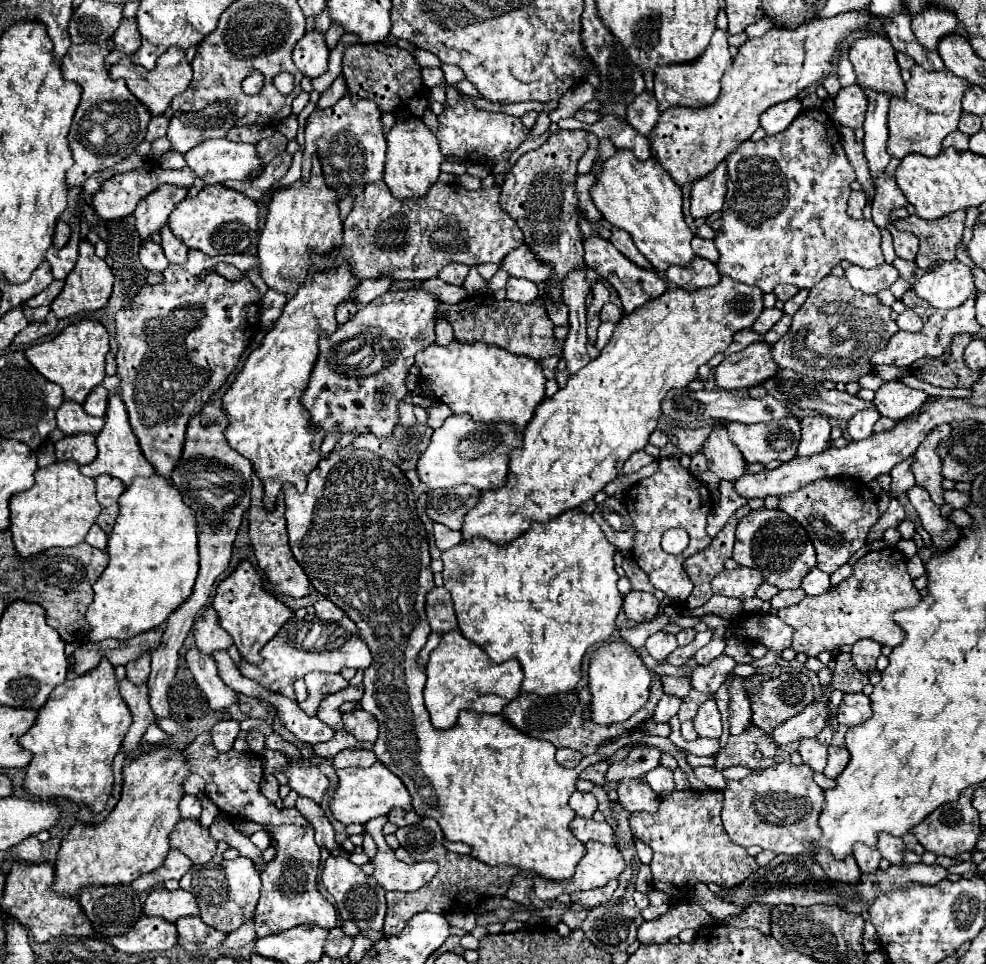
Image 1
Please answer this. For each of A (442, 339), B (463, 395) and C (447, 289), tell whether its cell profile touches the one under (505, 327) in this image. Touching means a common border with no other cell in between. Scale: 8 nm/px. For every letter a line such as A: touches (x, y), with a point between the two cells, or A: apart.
A: touches (449, 325)
B: touches (497, 347)
C: touches (454, 303)

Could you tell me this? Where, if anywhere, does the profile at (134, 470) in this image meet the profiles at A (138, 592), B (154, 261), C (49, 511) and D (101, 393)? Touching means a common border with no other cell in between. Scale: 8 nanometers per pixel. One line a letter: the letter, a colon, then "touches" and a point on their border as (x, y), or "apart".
A: touches (139, 478)
B: apart
C: touches (83, 473)
D: touches (107, 404)

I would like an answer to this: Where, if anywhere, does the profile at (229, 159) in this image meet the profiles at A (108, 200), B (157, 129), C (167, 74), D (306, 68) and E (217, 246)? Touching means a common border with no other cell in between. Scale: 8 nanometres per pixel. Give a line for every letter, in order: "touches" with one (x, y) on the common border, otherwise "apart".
A: touches (192, 170)
B: apart
C: apart
D: apart
E: touches (214, 183)

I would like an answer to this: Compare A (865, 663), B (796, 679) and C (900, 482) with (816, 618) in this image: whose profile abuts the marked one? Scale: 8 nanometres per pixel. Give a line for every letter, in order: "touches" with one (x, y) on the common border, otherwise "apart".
A: touches (869, 639)
B: apart
C: apart

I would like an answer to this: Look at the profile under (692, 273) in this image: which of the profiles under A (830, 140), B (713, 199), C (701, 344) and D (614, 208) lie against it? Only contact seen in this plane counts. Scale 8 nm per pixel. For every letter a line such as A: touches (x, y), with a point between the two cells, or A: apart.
A: touches (717, 269)
B: apart
C: touches (700, 287)
D: touches (680, 265)

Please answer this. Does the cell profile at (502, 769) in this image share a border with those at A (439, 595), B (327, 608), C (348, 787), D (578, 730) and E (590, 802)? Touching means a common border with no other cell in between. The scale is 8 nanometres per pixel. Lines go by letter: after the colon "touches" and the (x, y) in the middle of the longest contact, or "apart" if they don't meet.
A: touches (425, 610)
B: touches (335, 604)
C: touches (399, 779)
D: touches (525, 734)
E: touches (570, 805)

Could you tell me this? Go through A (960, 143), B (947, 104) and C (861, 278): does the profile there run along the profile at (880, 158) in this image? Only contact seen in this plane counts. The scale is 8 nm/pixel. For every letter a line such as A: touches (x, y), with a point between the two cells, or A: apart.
A: apart
B: touches (887, 128)
C: apart

